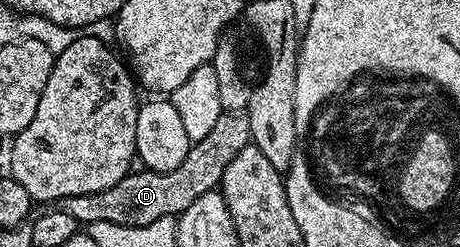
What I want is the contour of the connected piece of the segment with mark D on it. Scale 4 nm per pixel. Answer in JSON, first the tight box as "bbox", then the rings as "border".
{"bbox":[63,114,249,228],"border":[[[223,114],[208,132],[207,138],[196,141],[190,147],[187,158],[183,158],[183,166],[170,172],[130,172],[122,180],[115,182],[115,186],[102,192],[69,196],[63,201],[63,207],[85,226],[95,222],[115,222],[134,228],[159,222],[159,218],[176,218],[183,210],[187,210],[187,206],[191,206],[191,202],[195,202],[195,198],[203,198],[203,194],[214,191],[220,185],[227,162],[231,162],[231,158],[249,143],[248,115]]]}

